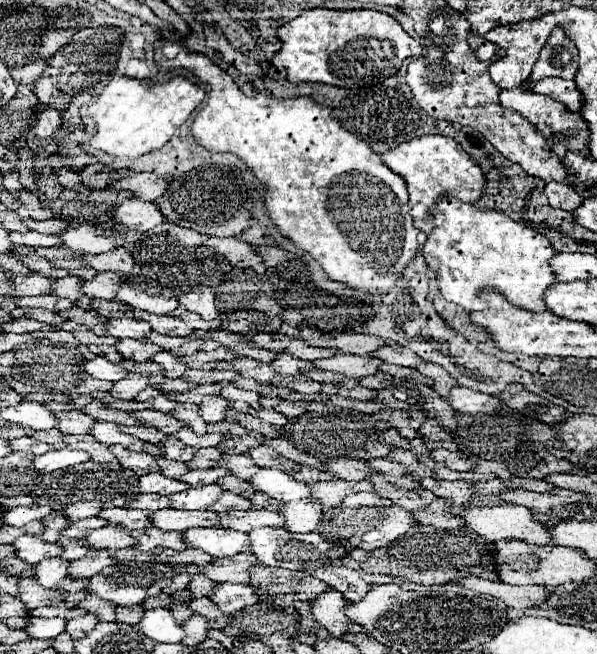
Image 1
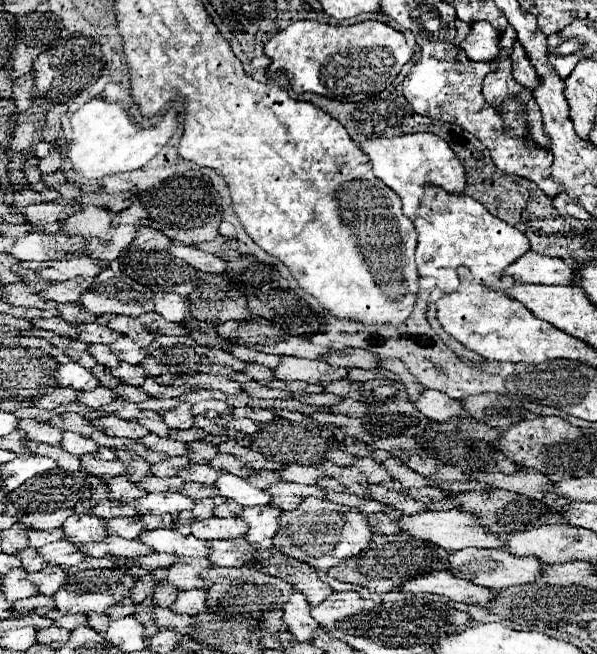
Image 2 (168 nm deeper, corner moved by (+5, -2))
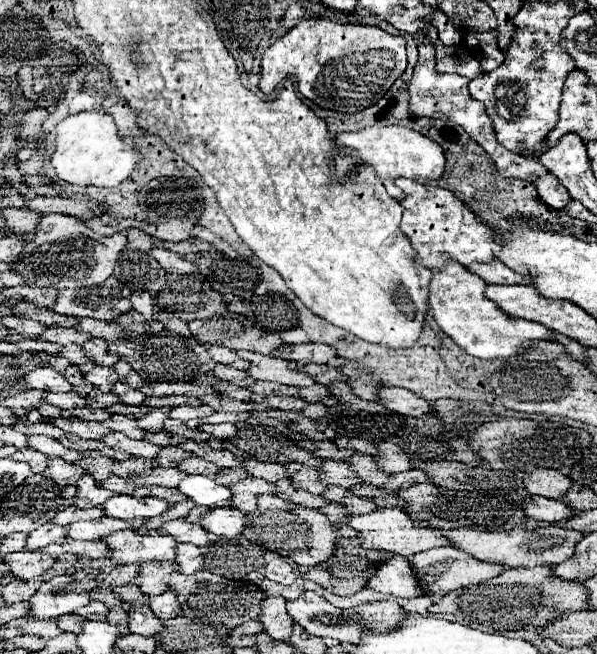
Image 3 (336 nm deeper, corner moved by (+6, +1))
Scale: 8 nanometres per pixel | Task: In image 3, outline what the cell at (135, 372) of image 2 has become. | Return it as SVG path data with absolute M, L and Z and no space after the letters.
M96 365L92 371L86 373L86 379L98 387L100 391L110 391L114 383L118 383L118 375L116 375L116 369L114 367L104 367L104 365Z

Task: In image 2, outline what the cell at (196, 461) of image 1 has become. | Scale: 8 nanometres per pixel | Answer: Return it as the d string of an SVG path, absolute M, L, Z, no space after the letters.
M177 456L177 458L167 458L159 464L153 464L149 468L149 474L153 476L175 476L179 470L183 470L187 466L187 458L185 456Z

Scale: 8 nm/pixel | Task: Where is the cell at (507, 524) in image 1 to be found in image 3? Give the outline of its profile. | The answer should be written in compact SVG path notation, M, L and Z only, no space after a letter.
M376 509L368 515L356 515L350 517L348 523L360 531L362 537L362 547L366 549L384 549L384 551L392 551L396 555L404 555L410 557L414 553L420 551L428 551L434 547L444 547L446 545L446 537L442 537L442 533L438 529L430 529L430 525L422 525L418 521L414 521L404 509Z

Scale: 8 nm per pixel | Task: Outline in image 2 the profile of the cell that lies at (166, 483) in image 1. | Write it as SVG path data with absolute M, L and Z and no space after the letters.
M123 476L109 478L105 484L107 484L107 490L111 492L109 498L111 498L111 500L125 502L125 504L131 504L135 498L139 498L141 494L145 494L141 488L137 488L133 482L129 482L129 480L123 478Z

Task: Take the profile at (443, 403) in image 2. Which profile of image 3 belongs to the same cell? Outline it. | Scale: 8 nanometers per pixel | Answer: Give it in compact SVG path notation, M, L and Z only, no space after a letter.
M382 387L380 399L390 411L400 413L400 415L422 417L422 415L432 413L430 401L426 401L426 399L418 397L416 393L410 393L408 389L402 389L402 387Z

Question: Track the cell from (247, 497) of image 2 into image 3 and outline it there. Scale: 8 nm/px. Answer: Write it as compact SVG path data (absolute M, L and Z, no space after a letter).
M190 475L178 485L178 489L196 505L202 505L202 507L216 507L216 503L232 497L230 487L216 483L208 475Z

